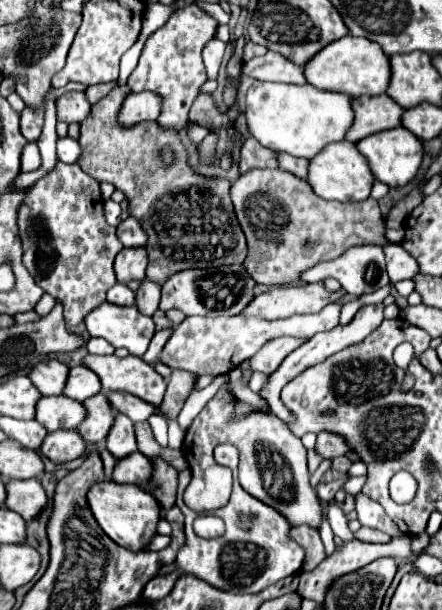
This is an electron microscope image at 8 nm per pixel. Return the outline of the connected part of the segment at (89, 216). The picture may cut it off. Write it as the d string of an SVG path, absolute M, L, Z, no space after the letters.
M56 163L56 167L40 177L24 195L24 203L18 211L18 233L24 247L22 263L34 277L34 281L52 297L60 299L64 305L66 323L78 325L84 321L92 307L98 307L106 301L106 291L116 285L116 275L112 269L114 257L120 253L122 243L116 237L116 229L110 227L104 219L104 199L100 193L100 183L90 177L80 165Z

